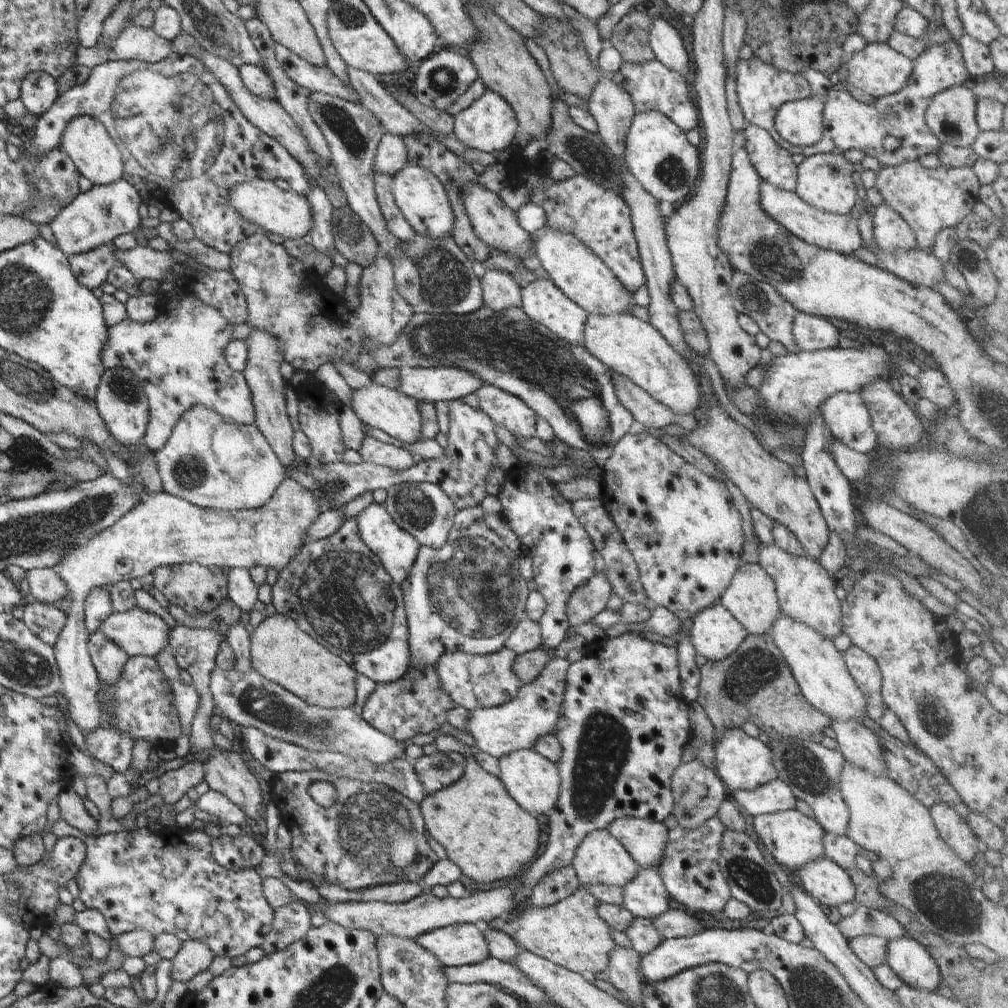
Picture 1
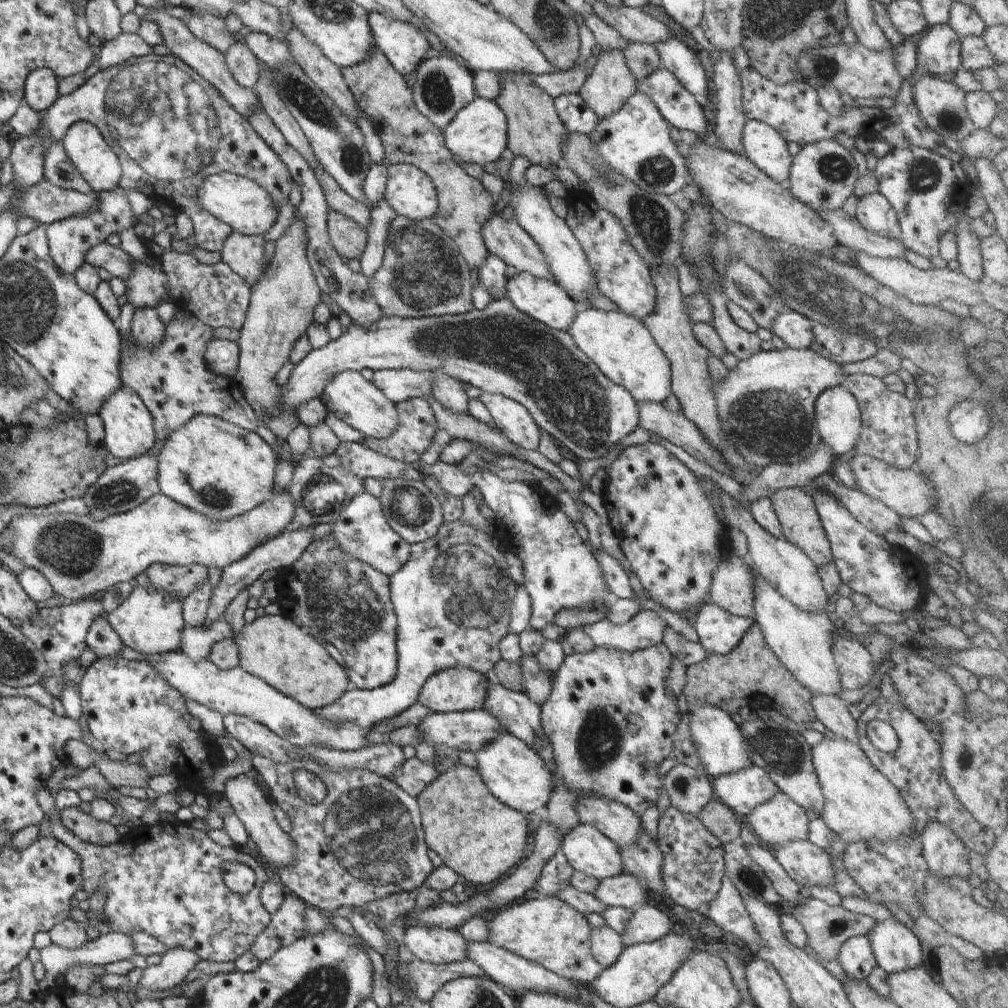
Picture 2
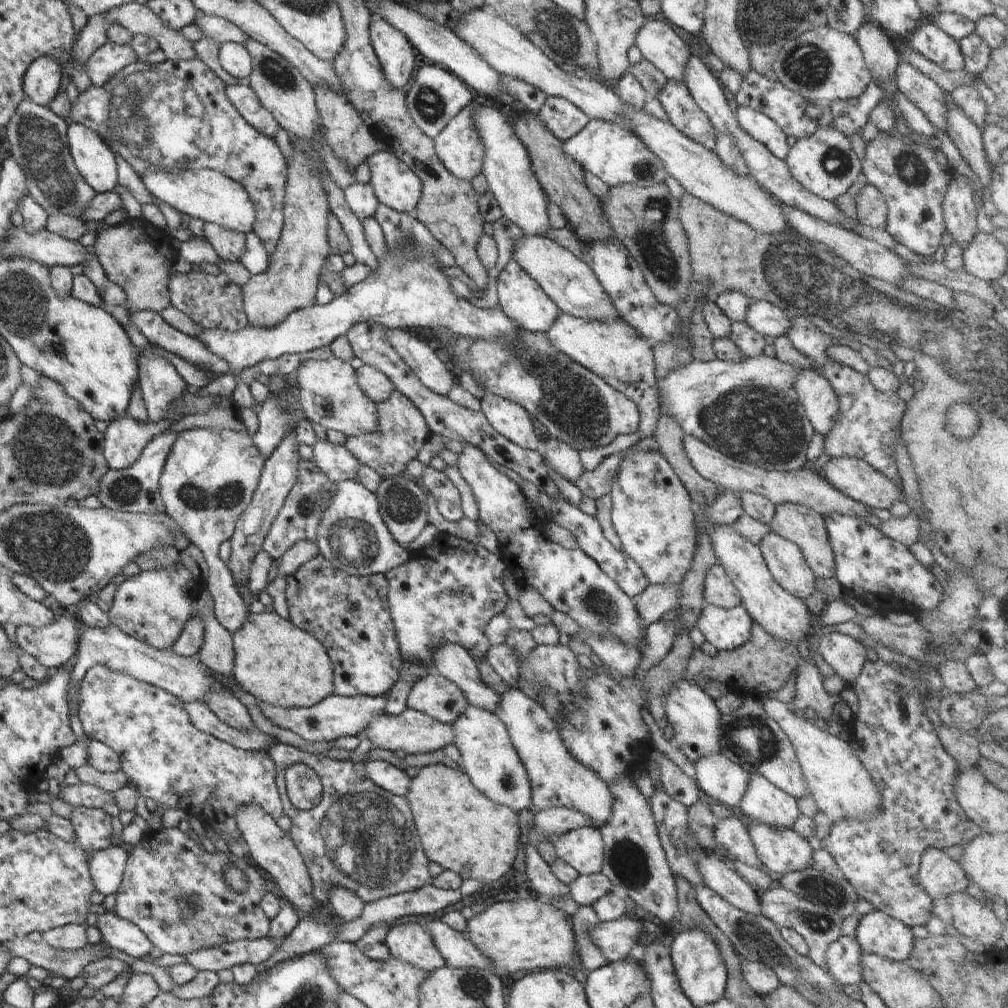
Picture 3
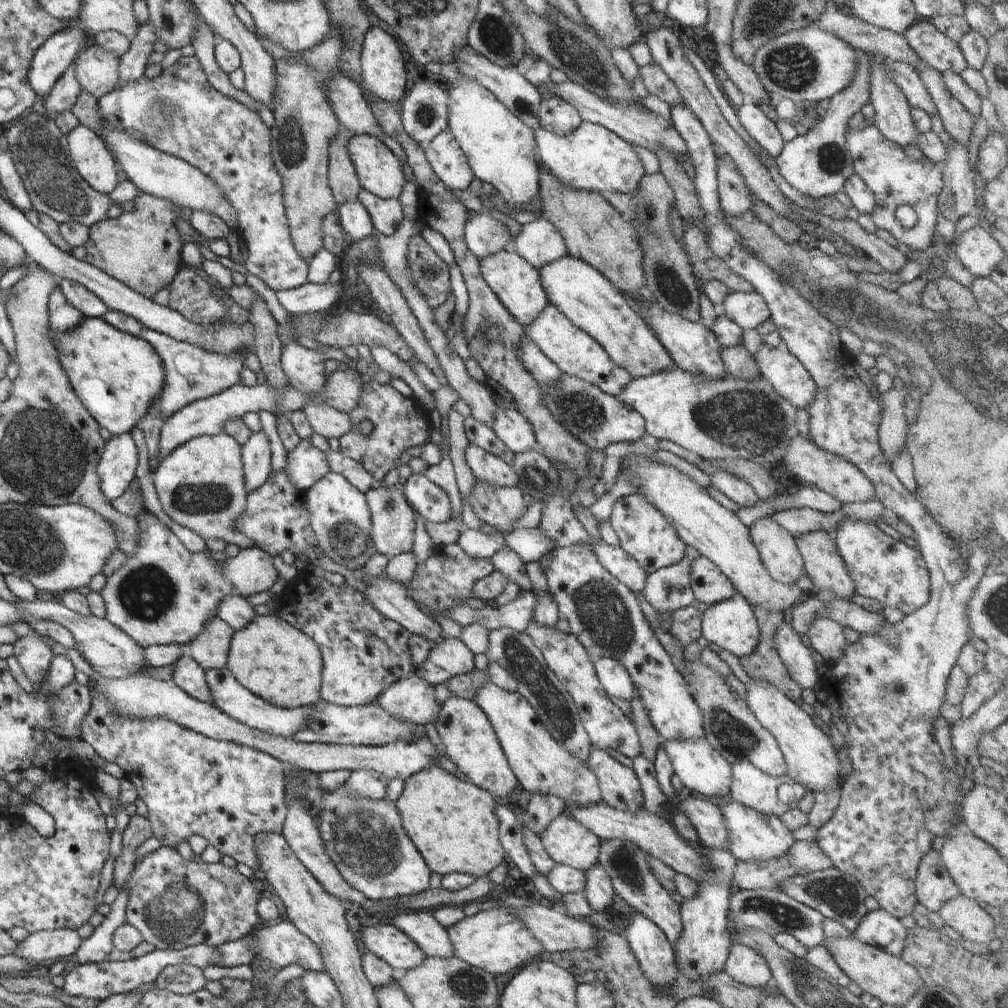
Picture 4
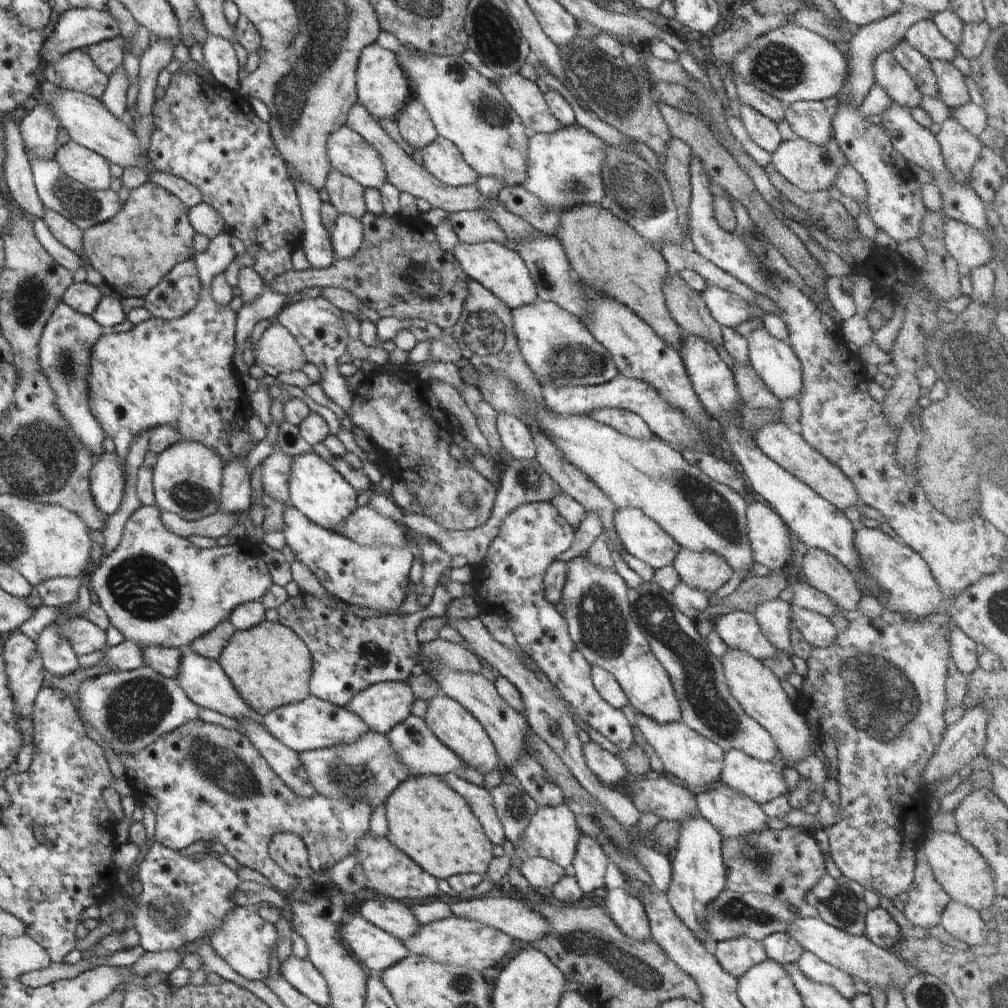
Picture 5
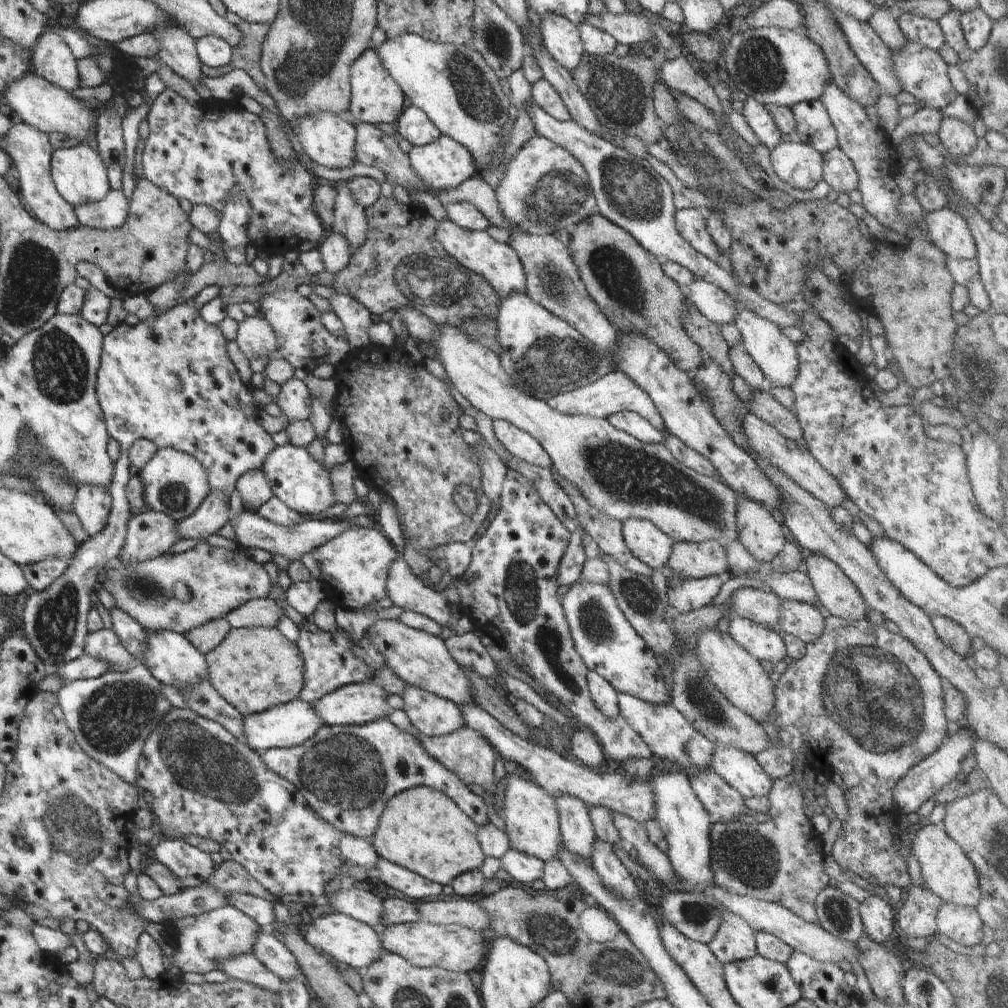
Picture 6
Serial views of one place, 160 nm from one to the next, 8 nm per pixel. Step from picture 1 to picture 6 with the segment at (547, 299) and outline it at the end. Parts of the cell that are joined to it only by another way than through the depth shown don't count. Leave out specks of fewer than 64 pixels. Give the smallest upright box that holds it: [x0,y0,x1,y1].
[434,220,526,299]

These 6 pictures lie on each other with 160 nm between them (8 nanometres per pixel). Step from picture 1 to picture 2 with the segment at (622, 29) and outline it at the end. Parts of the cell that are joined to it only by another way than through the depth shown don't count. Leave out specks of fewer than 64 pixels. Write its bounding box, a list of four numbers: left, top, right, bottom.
[622,42,663,80]

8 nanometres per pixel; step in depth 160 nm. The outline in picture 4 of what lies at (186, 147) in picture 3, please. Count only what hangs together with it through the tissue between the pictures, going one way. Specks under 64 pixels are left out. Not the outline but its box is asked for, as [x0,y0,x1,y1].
[97,55,309,291]

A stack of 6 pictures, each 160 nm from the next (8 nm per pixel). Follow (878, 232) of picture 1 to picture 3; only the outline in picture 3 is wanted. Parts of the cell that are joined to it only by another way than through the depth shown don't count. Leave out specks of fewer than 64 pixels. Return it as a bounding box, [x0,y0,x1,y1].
[854,185,887,230]

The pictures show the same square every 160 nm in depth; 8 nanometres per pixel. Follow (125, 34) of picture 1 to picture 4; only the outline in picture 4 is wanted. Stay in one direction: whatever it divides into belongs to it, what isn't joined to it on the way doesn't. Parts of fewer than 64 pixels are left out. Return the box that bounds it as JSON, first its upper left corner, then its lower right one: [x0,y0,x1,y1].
[74,42,120,99]

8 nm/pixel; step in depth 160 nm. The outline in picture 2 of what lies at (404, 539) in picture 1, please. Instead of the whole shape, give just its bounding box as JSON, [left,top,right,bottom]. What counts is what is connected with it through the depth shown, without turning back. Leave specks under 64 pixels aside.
[330,491,411,577]

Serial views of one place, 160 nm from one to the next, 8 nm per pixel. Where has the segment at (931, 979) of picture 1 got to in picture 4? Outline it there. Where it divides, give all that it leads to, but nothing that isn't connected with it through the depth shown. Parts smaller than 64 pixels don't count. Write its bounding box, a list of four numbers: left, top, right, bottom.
[854,909,907,957]

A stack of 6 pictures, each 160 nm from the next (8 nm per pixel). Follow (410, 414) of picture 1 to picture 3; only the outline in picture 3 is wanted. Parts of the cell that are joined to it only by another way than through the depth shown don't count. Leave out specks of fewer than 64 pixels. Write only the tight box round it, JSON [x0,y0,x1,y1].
[296,357,376,437]

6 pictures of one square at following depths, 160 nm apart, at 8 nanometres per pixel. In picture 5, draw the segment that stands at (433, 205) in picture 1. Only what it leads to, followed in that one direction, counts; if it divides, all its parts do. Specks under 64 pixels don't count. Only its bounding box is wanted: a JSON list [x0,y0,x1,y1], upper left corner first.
[327,125,388,190]

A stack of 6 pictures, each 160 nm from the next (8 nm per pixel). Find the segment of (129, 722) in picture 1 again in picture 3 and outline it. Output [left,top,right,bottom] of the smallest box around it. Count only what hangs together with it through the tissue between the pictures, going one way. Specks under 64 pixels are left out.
[77,666,283,844]

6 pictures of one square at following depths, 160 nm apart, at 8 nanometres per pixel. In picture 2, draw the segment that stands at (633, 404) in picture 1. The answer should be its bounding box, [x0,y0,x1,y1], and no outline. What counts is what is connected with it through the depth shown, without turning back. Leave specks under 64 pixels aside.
[637,402,726,474]

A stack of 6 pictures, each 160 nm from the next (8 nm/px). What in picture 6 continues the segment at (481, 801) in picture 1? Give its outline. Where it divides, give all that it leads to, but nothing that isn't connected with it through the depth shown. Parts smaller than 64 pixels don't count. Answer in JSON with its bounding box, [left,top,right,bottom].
[372,786,485,886]

